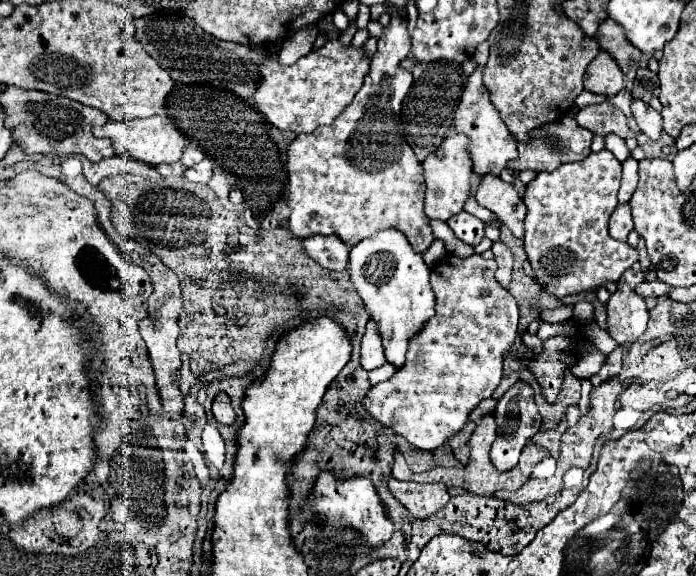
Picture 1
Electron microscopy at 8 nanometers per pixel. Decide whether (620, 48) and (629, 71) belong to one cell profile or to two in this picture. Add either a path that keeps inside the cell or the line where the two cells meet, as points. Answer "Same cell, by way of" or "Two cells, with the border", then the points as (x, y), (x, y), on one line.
Same cell, by way of (625, 60)

